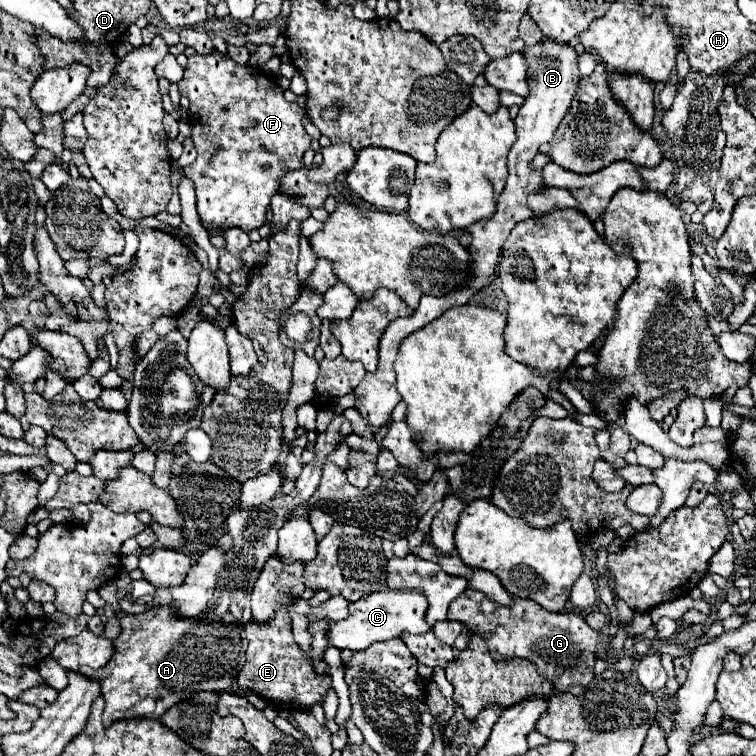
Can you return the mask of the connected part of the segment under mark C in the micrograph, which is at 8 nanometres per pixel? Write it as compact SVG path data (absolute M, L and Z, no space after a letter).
M381 590L371 596L365 596L363 600L349 604L349 616L345 620L329 622L327 638L329 638L329 644L339 650L359 652L359 650L369 648L375 642L397 638L403 632L423 634L431 630L431 626L425 622L425 610L427 610L427 598L419 592Z

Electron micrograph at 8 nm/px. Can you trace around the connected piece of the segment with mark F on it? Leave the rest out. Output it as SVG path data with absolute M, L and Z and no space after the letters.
M219 52L189 56L185 76L177 86L191 100L189 110L195 112L191 128L197 160L183 172L195 184L201 224L209 232L261 228L269 200L279 190L279 176L287 168L301 168L301 158L311 146L303 128L305 110L287 102L275 80L251 66L237 66Z

